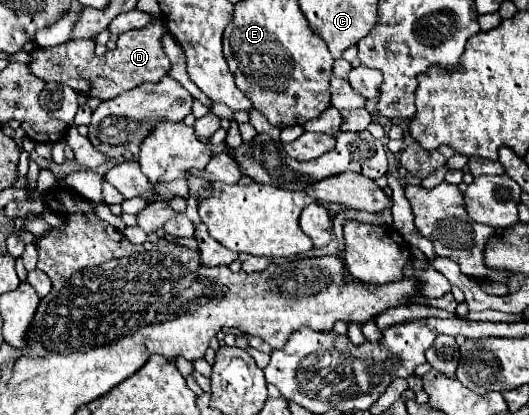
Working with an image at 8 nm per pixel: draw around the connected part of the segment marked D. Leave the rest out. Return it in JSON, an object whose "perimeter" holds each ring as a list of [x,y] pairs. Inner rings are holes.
{"perimeter":[[[161,20],[148,24],[142,30],[128,30],[118,36],[116,48],[108,50],[100,58],[94,54],[94,42],[82,38],[68,40],[66,44],[54,48],[36,48],[32,52],[34,62],[30,62],[30,70],[42,80],[68,84],[86,96],[98,96],[102,100],[116,98],[126,90],[132,90],[144,82],[158,82],[164,74],[168,74],[170,60],[160,44],[160,38],[166,31],[166,25]]]}

